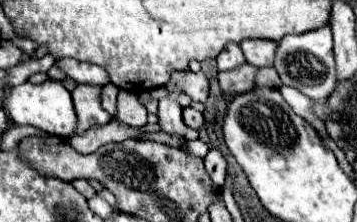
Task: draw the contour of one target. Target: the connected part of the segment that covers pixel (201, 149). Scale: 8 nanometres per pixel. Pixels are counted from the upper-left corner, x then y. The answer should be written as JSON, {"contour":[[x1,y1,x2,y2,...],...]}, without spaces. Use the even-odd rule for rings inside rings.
{"contour":[[197,139,197,141,185,141,185,143,183,143,183,149,185,149,187,153,197,155,197,157,201,158,204,158,209,151,208,145,205,145,201,139]]}

